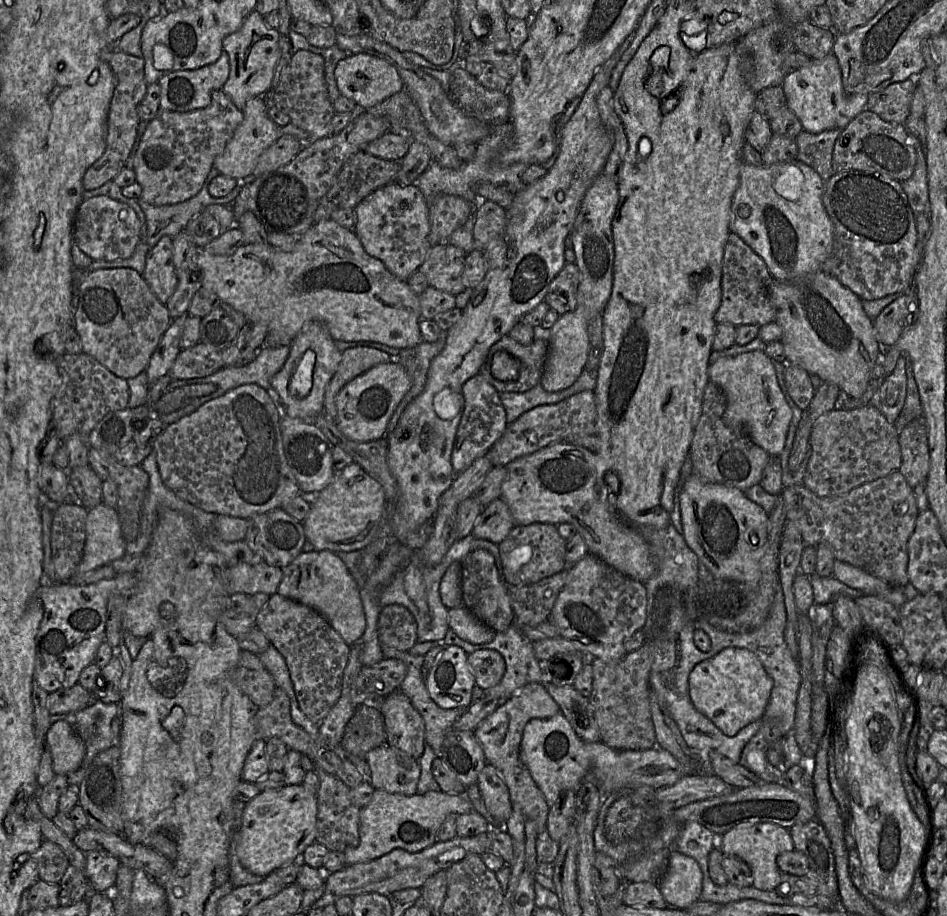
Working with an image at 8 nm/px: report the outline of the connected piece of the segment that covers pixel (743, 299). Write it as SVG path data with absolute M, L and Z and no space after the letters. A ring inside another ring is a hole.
M730 232L725 242L722 262L721 304L714 319L716 323L762 326L776 322L776 310L770 299L770 286L775 279L764 260L740 238Z

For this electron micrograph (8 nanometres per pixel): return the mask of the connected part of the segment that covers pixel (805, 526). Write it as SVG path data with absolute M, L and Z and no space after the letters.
M899 470L838 496L819 497L805 485L784 487L780 496L786 519L797 526L805 546L828 544L835 559L858 567L893 587L904 587L909 582L907 545L919 511L913 488Z

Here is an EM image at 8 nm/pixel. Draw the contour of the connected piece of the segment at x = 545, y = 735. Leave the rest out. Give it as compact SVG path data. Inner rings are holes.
M562 713L549 719L532 719L526 724L520 744L520 759L549 808L564 791L576 792L587 774L595 776L599 794L640 786L656 790L674 785L686 776L684 767L662 748L615 750L602 741L590 743L581 740Z

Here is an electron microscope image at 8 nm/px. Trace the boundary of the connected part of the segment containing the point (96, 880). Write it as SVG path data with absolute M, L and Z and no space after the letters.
M100 851L86 853L85 874L94 891L112 893L117 871L121 865L118 858Z

